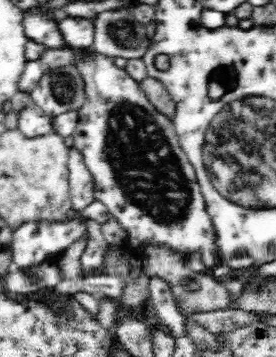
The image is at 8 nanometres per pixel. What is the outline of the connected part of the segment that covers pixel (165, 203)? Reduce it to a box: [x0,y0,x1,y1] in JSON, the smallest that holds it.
[70,53,221,268]

